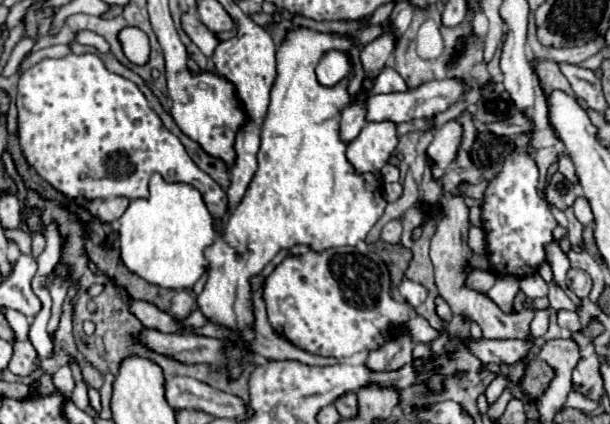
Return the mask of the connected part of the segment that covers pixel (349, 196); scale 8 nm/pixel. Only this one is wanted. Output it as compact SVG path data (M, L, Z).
M296 28L286 36L276 52L278 76L270 92L270 106L260 132L262 144L258 150L258 170L244 200L230 214L214 244L204 252L210 268L208 282L198 296L198 308L208 322L236 334L236 340L224 340L226 344L244 348L244 354L238 360L232 360L226 370L230 380L236 380L256 356L250 348L250 342L254 340L252 278L260 274L280 250L296 244L304 244L314 252L356 246L366 240L386 208L380 176L354 174L354 168L346 160L346 144L338 136L340 110L350 102L346 90L348 84L340 82L326 88L314 74L324 52L348 52L352 44L354 40L348 36Z

